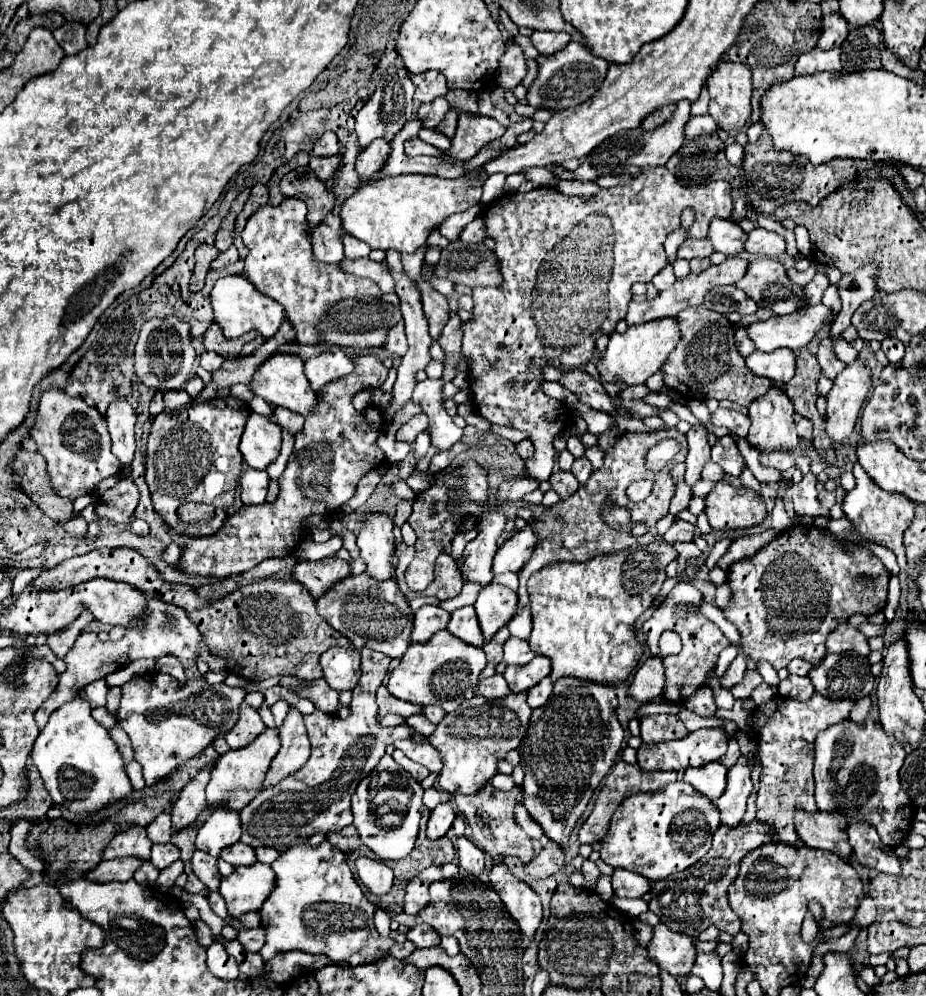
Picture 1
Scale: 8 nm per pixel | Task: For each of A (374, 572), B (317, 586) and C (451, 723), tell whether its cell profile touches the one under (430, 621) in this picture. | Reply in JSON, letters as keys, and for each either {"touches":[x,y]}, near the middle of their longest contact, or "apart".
{"A":"apart","B":"apart","C":"apart"}

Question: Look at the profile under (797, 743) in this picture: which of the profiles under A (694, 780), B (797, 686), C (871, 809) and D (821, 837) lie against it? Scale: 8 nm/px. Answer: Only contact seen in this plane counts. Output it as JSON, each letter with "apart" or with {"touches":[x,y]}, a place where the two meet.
{"A":"apart","B":{"touches":[796,699]},"C":{"touches":[814,759]},"D":{"touches":[802,810]}}

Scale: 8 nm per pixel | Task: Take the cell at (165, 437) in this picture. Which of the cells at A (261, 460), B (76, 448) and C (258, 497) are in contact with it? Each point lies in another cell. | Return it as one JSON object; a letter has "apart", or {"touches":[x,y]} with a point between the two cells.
{"A":{"touches":[240,440]},"B":"apart","C":{"touches":[241,474]}}

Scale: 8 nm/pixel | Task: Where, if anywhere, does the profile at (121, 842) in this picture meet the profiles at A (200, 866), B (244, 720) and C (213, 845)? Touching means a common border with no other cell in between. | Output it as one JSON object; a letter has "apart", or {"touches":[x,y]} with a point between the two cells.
{"A":"apart","B":"apart","C":"apart"}

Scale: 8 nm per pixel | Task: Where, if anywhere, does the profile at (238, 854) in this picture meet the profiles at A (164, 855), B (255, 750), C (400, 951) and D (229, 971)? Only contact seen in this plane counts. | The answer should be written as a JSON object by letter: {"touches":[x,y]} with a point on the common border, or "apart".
{"A":"apart","B":"apart","C":"apart","D":"apart"}

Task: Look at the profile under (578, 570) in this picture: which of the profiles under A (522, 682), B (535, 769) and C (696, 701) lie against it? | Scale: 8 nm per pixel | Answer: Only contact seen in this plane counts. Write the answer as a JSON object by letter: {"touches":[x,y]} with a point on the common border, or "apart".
{"A":{"touches":[549,661]},"B":{"touches":[584,680]},"C":"apart"}

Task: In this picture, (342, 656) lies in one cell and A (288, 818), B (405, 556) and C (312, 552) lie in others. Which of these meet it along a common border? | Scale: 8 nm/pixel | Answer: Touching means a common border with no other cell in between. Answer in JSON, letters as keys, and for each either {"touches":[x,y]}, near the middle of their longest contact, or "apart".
{"A":{"touches":[360,669]},"B":"apart","C":"apart"}

